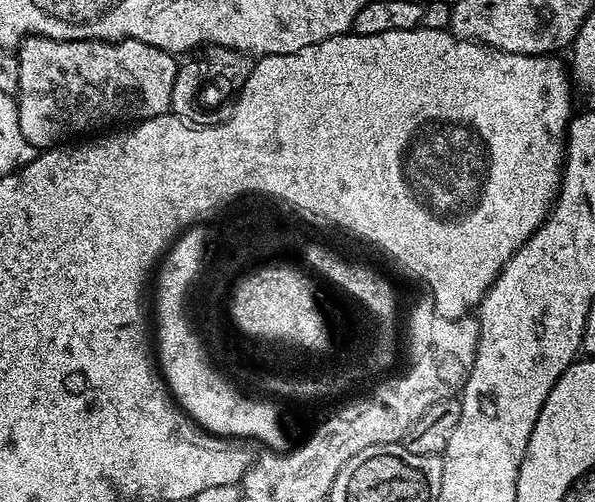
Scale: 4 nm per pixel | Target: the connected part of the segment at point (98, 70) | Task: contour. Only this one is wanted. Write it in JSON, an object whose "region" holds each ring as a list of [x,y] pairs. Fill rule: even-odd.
{"region":[[[31,35],[18,44],[16,54],[20,65],[20,85],[16,96],[20,133],[28,137],[35,149],[49,149],[65,144],[75,137],[85,136],[82,135],[85,131],[98,133],[103,129],[142,123],[145,119],[167,114],[172,101],[172,85],[180,66],[179,60],[174,60],[177,58],[171,52],[144,45],[144,41],[135,39],[105,43],[102,39],[60,41],[43,35]]]}

